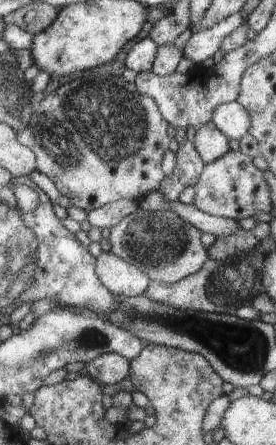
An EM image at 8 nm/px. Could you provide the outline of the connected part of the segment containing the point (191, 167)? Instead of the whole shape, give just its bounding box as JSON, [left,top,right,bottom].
[160,141,205,201]

